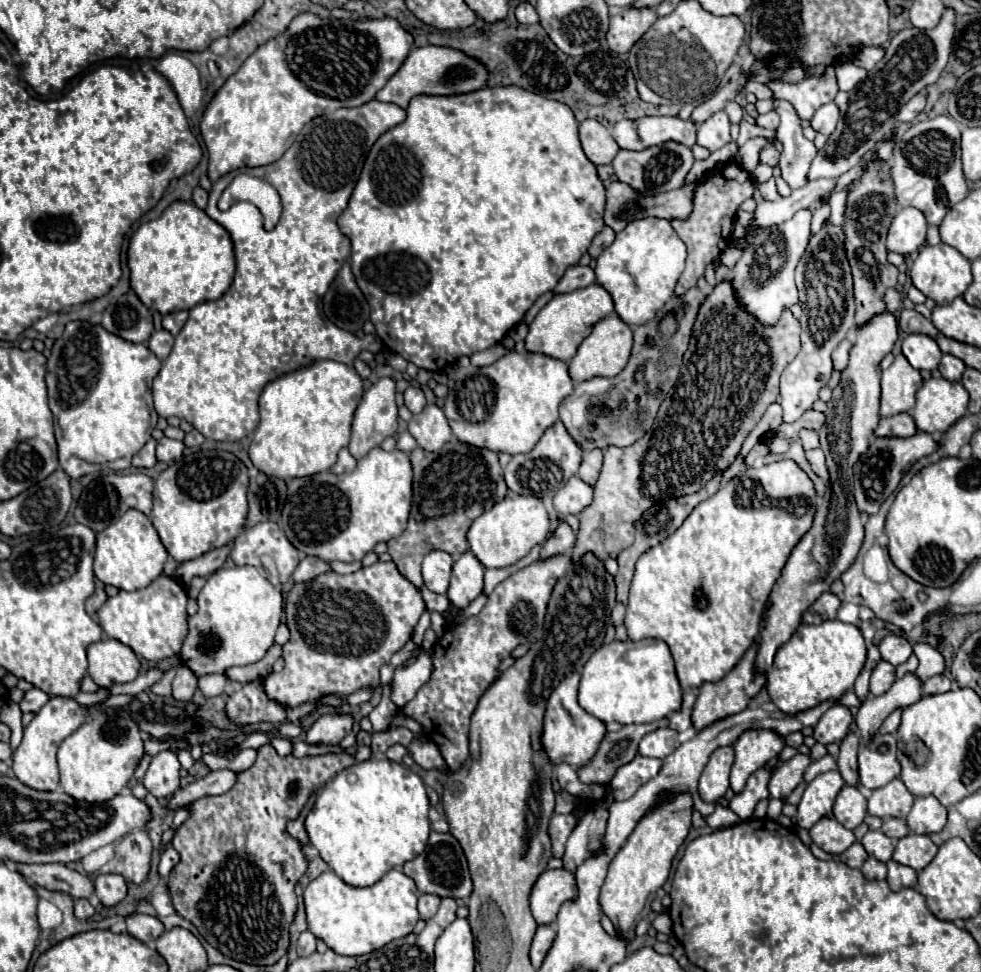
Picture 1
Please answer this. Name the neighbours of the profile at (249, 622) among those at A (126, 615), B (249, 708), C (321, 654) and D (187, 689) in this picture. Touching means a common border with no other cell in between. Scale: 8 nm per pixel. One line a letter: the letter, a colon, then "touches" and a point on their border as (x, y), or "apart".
A: touches (185, 637)
B: apart
C: touches (283, 609)
D: touches (189, 669)

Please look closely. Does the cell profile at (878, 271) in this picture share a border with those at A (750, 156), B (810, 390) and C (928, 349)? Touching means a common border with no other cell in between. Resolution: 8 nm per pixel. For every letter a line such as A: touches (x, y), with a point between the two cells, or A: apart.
A: apart
B: touches (850, 268)
C: apart

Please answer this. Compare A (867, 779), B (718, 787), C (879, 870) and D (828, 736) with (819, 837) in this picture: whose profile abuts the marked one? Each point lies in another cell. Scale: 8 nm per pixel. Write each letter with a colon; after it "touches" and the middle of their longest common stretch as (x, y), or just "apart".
A: apart
B: apart
C: apart
D: apart

